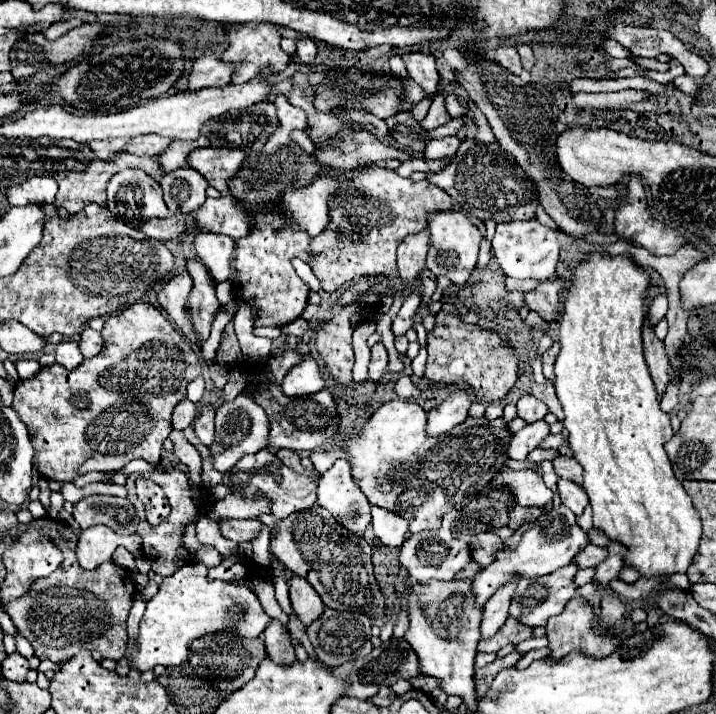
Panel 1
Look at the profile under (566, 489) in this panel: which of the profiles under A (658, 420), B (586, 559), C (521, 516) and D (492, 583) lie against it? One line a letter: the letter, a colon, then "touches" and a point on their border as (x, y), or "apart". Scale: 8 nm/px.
A: touches (586, 494)
B: apart
C: apart
D: touches (569, 508)

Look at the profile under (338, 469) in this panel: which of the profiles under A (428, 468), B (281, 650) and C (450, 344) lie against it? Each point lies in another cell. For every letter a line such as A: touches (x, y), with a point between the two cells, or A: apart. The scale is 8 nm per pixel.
A: touches (358, 485)
B: apart
C: apart

